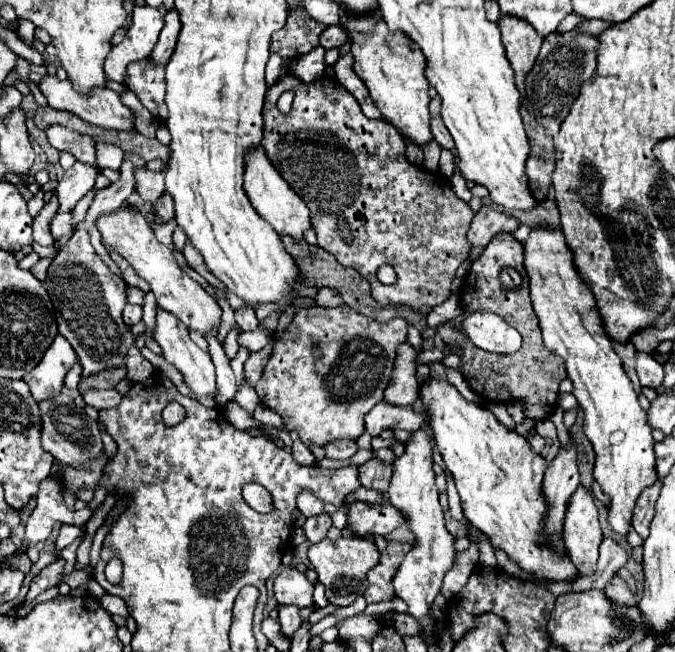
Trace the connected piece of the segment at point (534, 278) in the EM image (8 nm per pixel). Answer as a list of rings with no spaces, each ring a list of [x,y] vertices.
[[[532,229],[528,241],[524,243],[524,265],[530,277],[530,297],[532,297],[534,311],[540,319],[544,345],[548,351],[564,359],[568,377],[574,385],[572,395],[578,399],[578,405],[584,411],[584,435],[590,439],[596,453],[594,479],[600,483],[604,495],[608,497],[608,523],[618,535],[626,537],[628,531],[632,529],[632,509],[636,505],[638,495],[646,487],[652,487],[658,481],[652,427],[648,427],[646,411],[638,405],[638,395],[622,369],[620,357],[612,349],[610,337],[604,331],[594,295],[590,287],[580,279],[574,267],[572,251],[564,241],[562,231],[560,229]]]

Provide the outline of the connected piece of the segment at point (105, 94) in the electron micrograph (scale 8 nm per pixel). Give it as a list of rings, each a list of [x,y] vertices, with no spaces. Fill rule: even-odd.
[[[48,75],[46,79],[40,81],[40,91],[44,93],[44,97],[48,99],[48,103],[54,107],[54,109],[66,109],[78,117],[82,117],[84,121],[88,123],[94,123],[98,127],[104,127],[104,129],[116,129],[116,131],[136,131],[134,127],[134,111],[130,107],[126,107],[122,101],[120,101],[120,93],[112,91],[112,89],[104,89],[100,87],[100,91],[92,91],[92,95],[80,95],[78,91],[74,91],[72,83],[66,79],[66,81],[58,81],[56,77]]]

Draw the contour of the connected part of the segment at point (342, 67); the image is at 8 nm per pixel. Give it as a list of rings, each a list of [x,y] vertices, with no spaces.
[[[346,53],[344,57],[340,57],[340,59],[332,65],[332,69],[334,69],[336,79],[356,97],[356,101],[360,103],[360,107],[362,107],[362,111],[364,111],[366,117],[384,119],[384,117],[380,115],[380,111],[374,107],[374,103],[372,103],[372,99],[370,99],[370,93],[368,93],[368,89],[366,89],[366,85],[364,85],[364,81],[362,81],[362,79],[356,75],[356,71],[354,71],[354,57],[352,57],[352,53]]]

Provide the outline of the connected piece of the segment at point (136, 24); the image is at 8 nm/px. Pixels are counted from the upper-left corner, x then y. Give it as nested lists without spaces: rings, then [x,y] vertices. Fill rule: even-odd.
[[[134,7],[132,27],[128,29],[122,43],[114,45],[108,61],[106,75],[112,81],[122,83],[126,79],[126,67],[134,61],[144,61],[150,57],[158,43],[158,35],[162,31],[162,15],[154,7]]]

